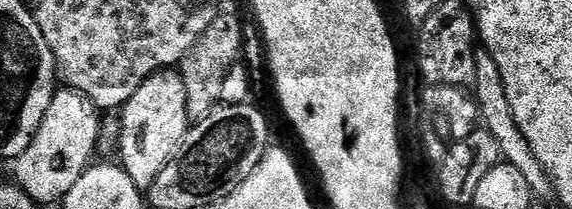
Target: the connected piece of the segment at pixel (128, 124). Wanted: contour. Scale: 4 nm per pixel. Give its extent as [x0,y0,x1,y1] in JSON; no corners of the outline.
[117,71,191,191]

